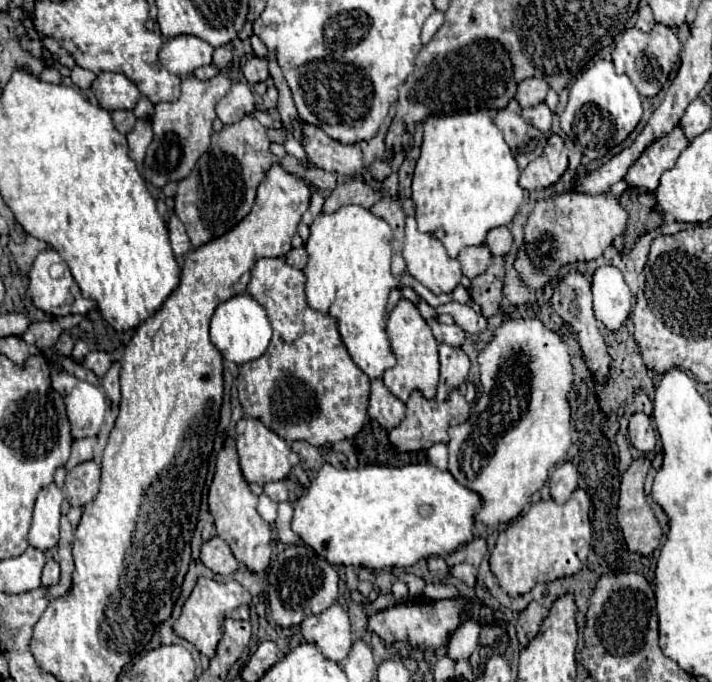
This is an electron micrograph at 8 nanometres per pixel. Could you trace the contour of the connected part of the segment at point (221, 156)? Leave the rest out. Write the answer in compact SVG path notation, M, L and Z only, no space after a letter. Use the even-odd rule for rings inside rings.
M245 116L241 122L225 126L221 134L213 134L209 152L199 158L191 176L179 182L175 194L175 214L185 224L193 248L225 234L249 214L257 184L273 162L277 162L277 156L269 150L267 128L253 116Z

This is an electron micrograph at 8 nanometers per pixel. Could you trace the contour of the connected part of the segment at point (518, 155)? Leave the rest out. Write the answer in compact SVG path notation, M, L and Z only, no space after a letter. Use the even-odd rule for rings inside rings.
M503 108L497 112L497 116L493 118L495 126L503 132L505 142L509 144L519 168L523 170L533 158L537 158L541 154L541 150L545 148L547 138L531 124L527 124L521 116L513 114L511 110Z

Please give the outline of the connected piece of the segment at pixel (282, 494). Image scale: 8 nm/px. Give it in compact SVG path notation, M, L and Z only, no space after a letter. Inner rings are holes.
M271 482L263 486L263 492L273 500L273 502L285 502L287 500L287 484L281 482Z

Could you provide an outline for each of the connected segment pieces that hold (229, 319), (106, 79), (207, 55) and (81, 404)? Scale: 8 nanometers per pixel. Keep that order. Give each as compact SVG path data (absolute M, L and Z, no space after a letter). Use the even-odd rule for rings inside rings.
M249 294L233 296L217 306L211 318L211 342L221 352L223 360L229 360L235 364L251 362L259 358L261 354L265 354L269 340L271 340L271 326L269 326L265 308L257 300L253 300Z
M101 72L91 90L95 92L99 104L109 112L133 110L137 100L141 98L137 86L133 86L133 82L129 82L129 78L125 78L123 74L115 72Z
M181 34L165 40L159 50L159 62L175 76L193 74L197 68L211 64L213 48L191 34Z
M67 372L53 374L53 388L65 398L73 438L95 436L101 430L107 412L103 390L89 382L81 382Z

